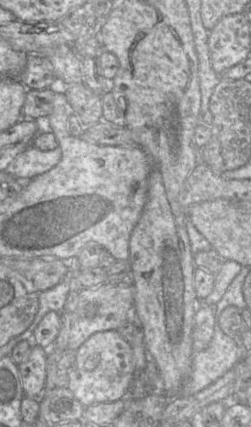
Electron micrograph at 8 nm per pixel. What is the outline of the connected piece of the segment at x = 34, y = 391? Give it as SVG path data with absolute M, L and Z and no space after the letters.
M34 345L29 356L17 365L24 396L40 402L46 381L46 351L39 345Z

